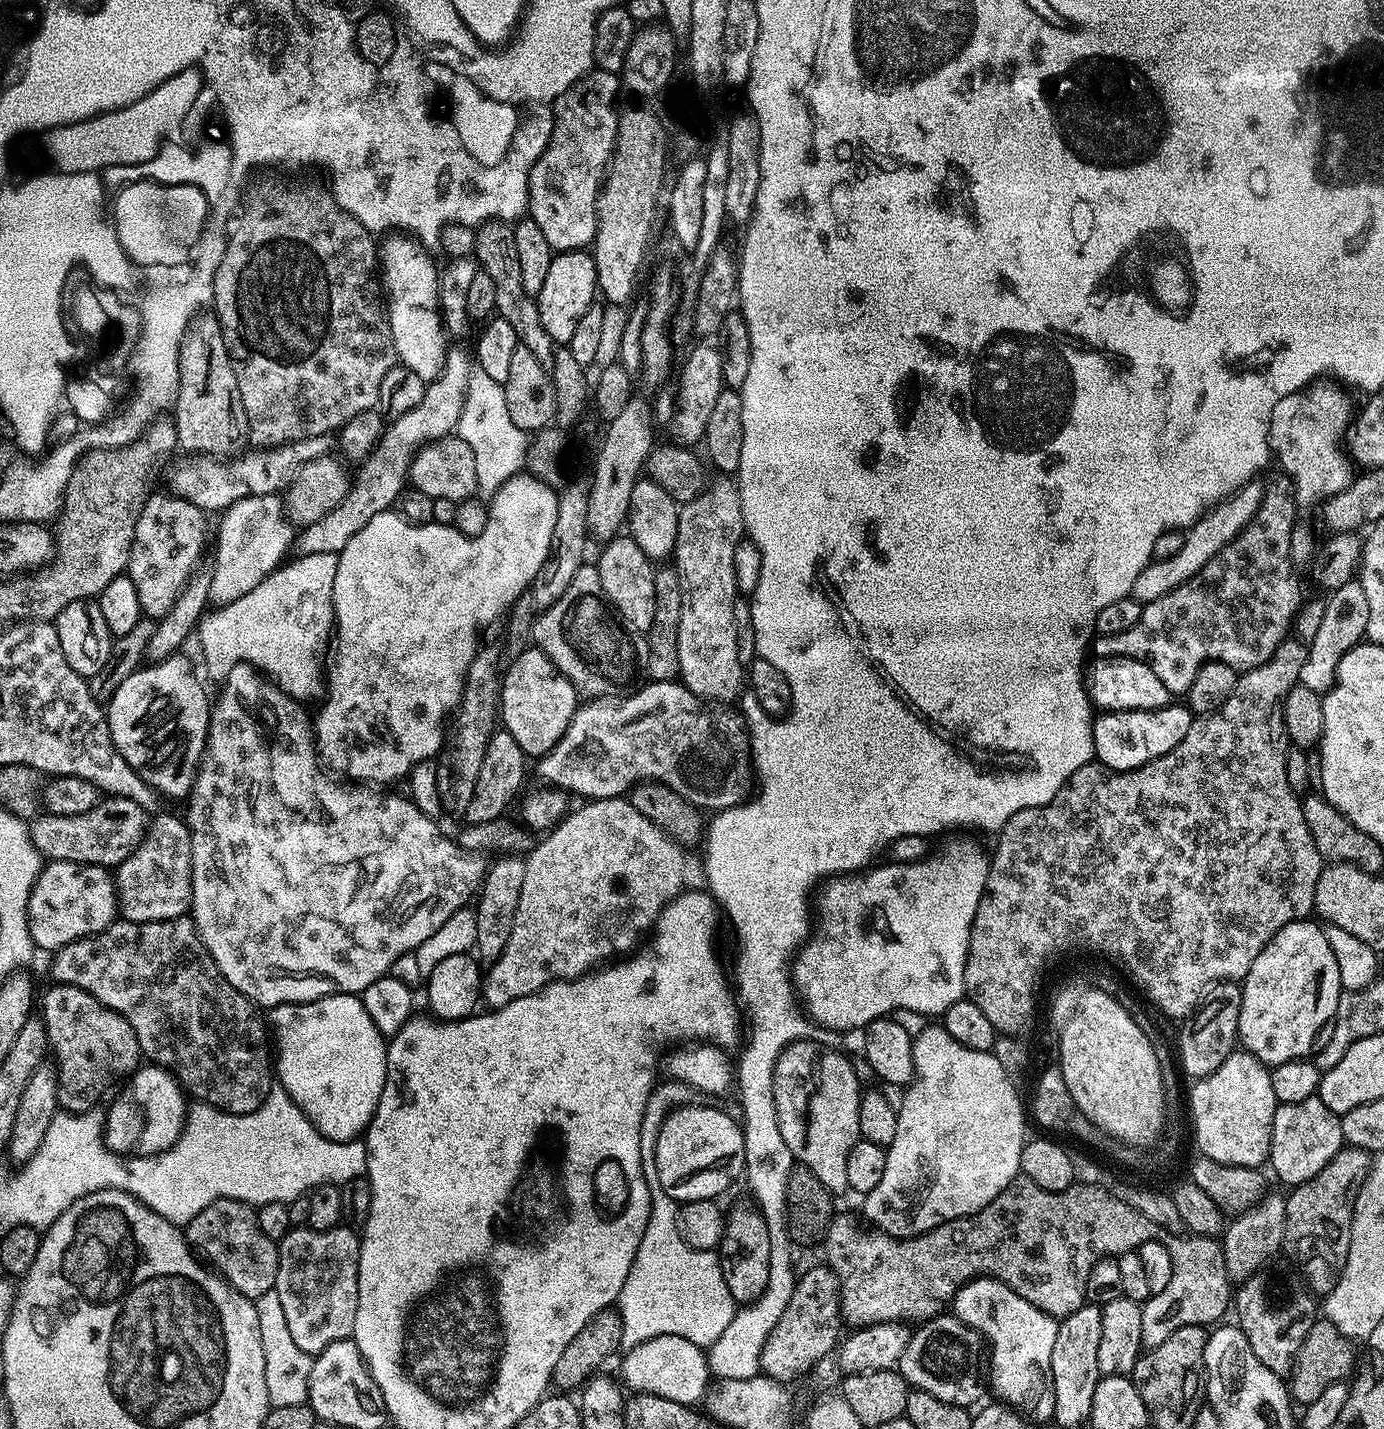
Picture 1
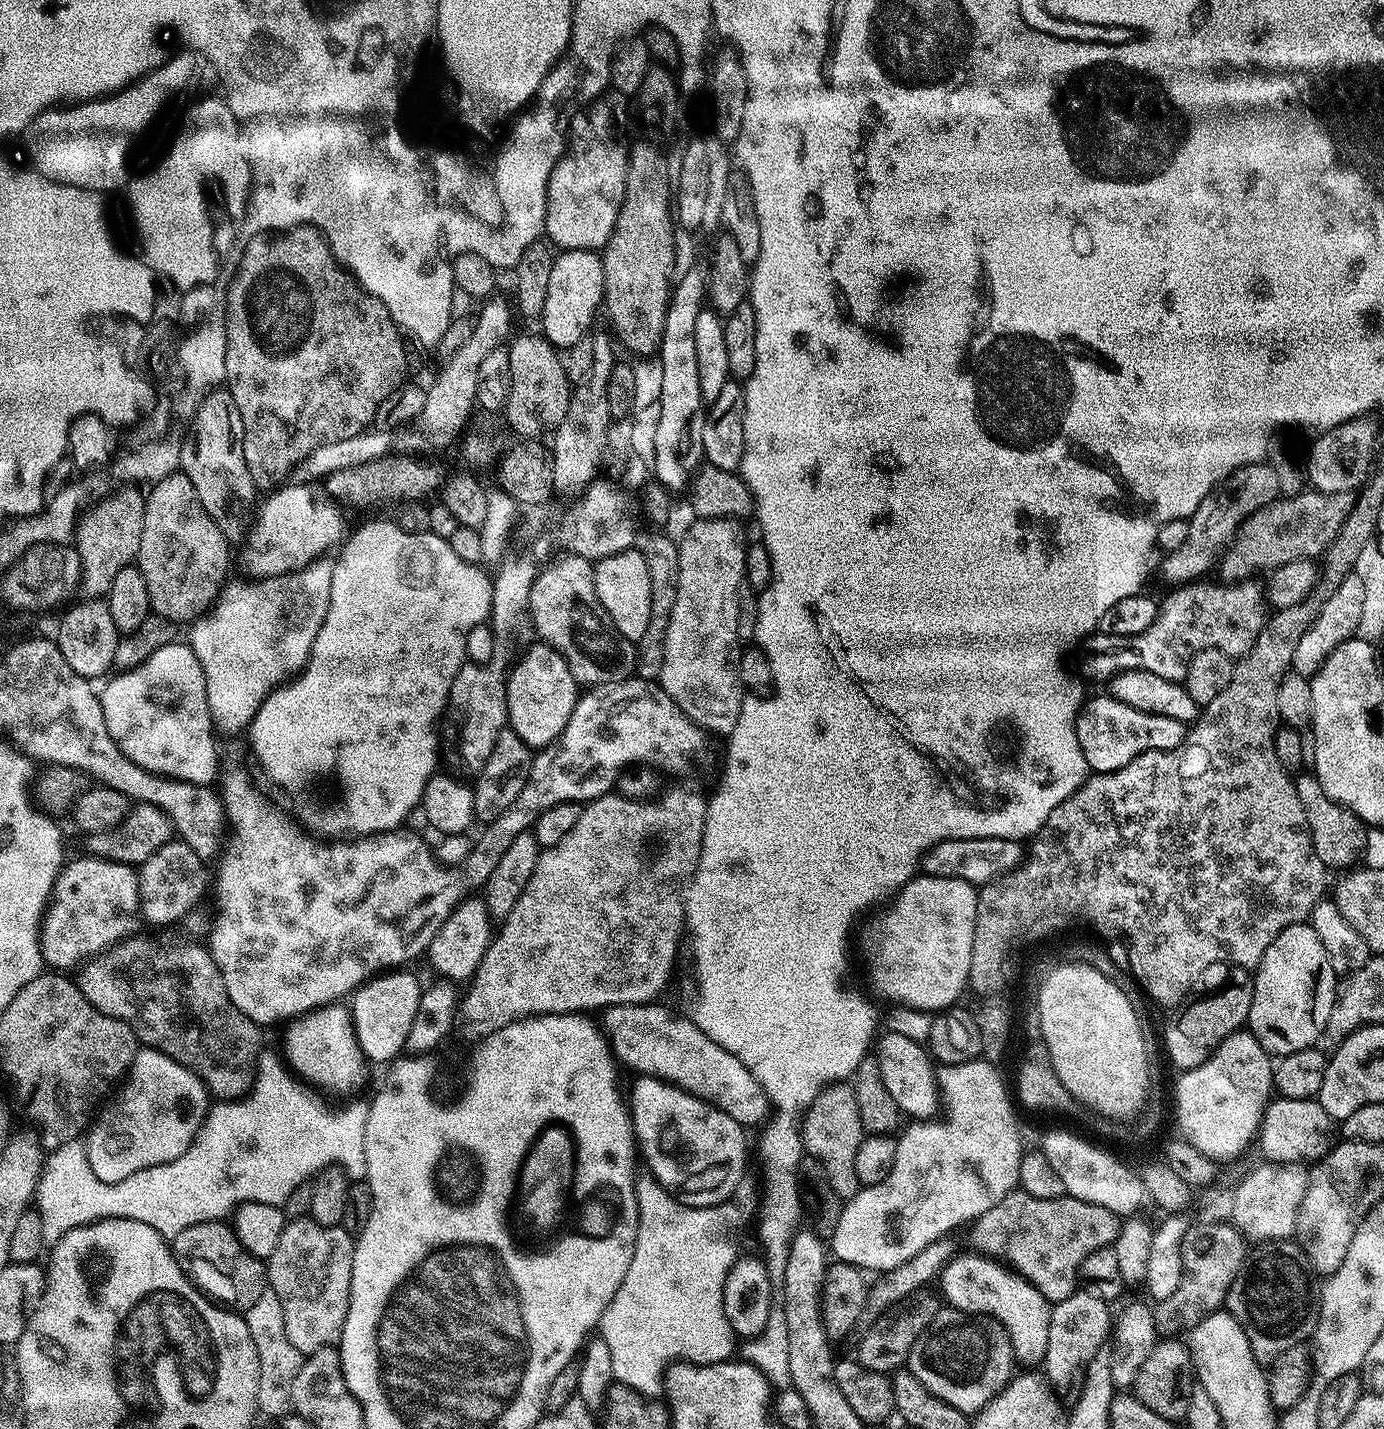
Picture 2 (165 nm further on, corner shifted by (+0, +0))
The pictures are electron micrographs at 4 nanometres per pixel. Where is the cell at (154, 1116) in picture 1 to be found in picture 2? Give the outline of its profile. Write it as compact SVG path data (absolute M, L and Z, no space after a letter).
M153 1048L137 1049L134 1062L128 1069L121 1086L113 1104L105 1103L99 1109L100 1117L98 1112L94 1123L86 1132L86 1137L88 1136L86 1151L90 1170L94 1178L107 1184L122 1181L123 1178L137 1173L140 1169L162 1165L180 1157L192 1144L210 1107L210 1094L201 1080L190 1069Z

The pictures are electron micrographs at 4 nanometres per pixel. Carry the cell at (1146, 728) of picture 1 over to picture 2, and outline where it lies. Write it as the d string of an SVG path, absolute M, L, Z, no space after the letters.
M1104 694L1093 700L1092 697L1085 699L1081 704L1076 715L1076 733L1078 746L1082 746L1089 769L1093 773L1113 772L1138 758L1138 754L1150 750L1170 750L1185 743L1186 725L1174 718L1162 718L1162 714L1134 710L1134 706L1126 706L1111 694Z

